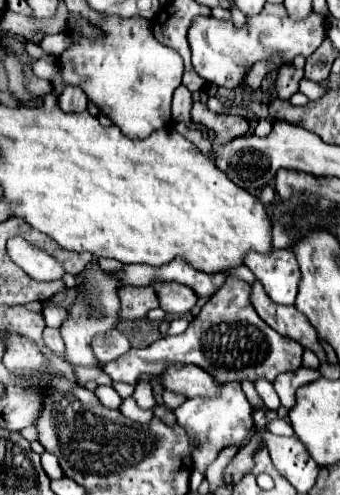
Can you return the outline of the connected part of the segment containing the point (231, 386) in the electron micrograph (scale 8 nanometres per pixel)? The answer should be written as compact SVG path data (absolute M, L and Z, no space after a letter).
M226 383L214 397L194 397L186 399L182 407L174 411L178 425L182 425L194 441L192 460L194 469L205 474L208 466L218 457L218 453L230 445L240 447L242 441L252 431L252 405L248 403L240 383Z

